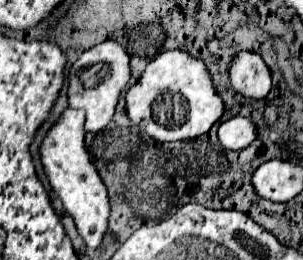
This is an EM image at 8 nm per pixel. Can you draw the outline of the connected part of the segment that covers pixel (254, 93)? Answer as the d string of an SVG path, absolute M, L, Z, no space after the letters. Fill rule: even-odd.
M240 52L230 66L230 86L244 98L266 98L270 92L270 70L254 52Z

